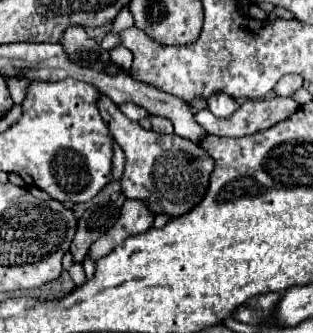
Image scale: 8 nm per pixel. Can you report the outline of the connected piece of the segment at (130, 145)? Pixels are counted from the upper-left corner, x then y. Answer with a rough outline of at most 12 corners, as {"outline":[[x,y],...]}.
{"outline":[[108,96],[98,108],[126,156],[120,188],[154,216],[202,202],[214,160],[144,130]]}

